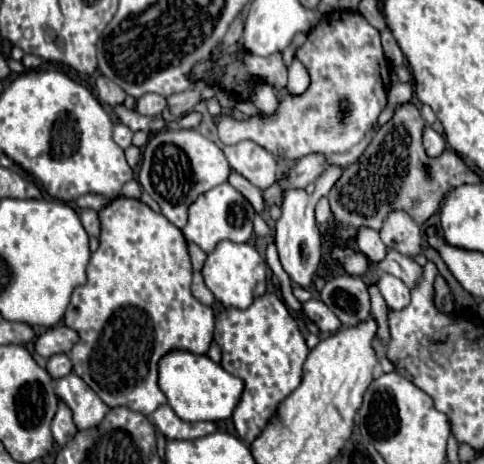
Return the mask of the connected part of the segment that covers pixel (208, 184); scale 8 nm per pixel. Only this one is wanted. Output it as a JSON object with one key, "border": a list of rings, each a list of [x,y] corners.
{"border":[[[194,129],[154,133],[144,147],[140,165],[142,165],[142,173],[138,173],[138,181],[142,189],[154,201],[158,201],[162,215],[178,229],[182,229],[186,223],[188,205],[204,191],[210,191],[212,187],[228,181],[228,173],[230,173],[222,149]]]}

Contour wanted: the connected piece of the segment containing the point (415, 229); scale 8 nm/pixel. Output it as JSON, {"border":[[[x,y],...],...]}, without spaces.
{"border":[[[390,211],[380,227],[380,239],[386,247],[402,255],[420,253],[420,225],[406,211]]]}

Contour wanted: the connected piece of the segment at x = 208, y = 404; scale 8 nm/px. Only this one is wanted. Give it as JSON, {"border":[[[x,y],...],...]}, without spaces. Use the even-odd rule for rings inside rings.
{"border":[[[174,349],[158,361],[158,387],[166,395],[168,405],[184,421],[224,421],[232,415],[244,383],[224,371],[208,355],[194,355],[184,349]]]}

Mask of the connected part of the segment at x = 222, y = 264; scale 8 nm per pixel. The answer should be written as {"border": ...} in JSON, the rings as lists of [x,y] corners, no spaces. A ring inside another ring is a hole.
{"border":[[[218,243],[218,247],[208,255],[202,275],[206,287],[224,307],[246,309],[254,297],[262,297],[266,293],[266,259],[250,243]]]}

